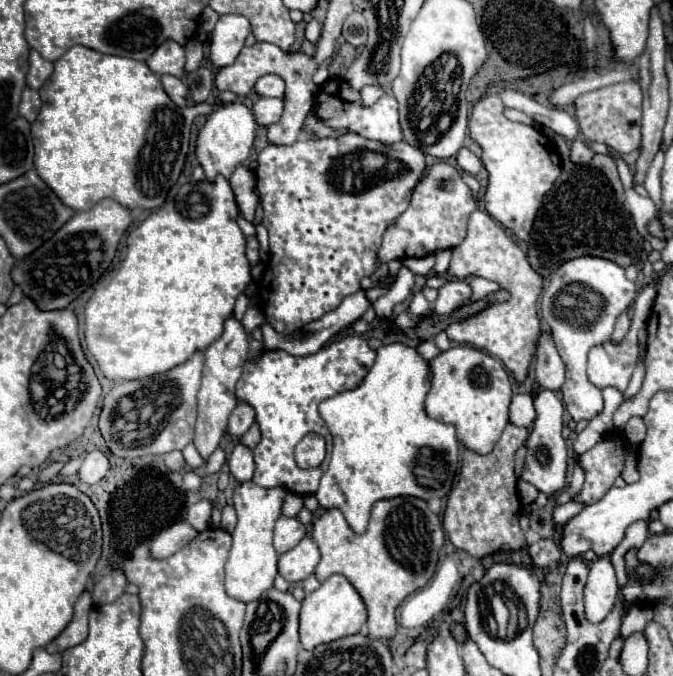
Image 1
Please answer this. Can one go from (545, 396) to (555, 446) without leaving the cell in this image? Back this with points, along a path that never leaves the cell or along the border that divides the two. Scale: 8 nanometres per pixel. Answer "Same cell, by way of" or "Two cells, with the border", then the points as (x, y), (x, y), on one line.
Same cell, by way of (546, 422)

